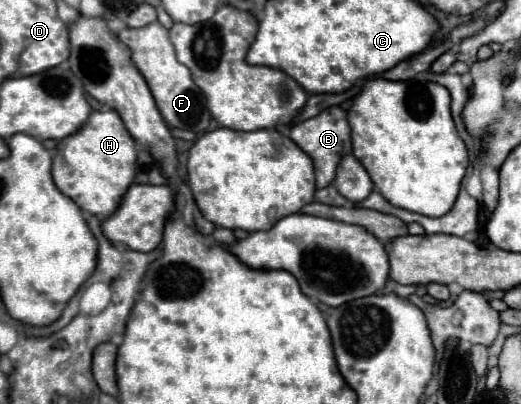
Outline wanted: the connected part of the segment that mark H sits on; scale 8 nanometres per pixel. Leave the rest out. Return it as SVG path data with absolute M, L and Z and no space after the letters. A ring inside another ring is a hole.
M93 111L81 131L59 141L57 155L53 157L53 181L57 189L63 195L71 197L83 211L93 213L103 219L109 217L113 209L117 209L117 201L121 201L121 197L125 195L125 189L133 185L135 169L137 169L137 143L129 135L121 117L115 111Z

